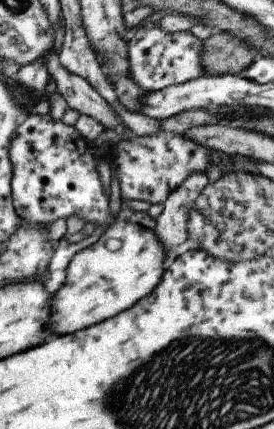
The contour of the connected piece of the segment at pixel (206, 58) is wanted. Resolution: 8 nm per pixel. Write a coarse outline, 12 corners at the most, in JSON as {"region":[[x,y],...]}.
{"region":[[226,32],[201,47],[205,74],[239,74],[258,52]]}

